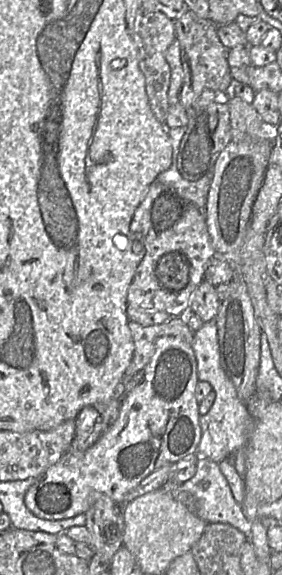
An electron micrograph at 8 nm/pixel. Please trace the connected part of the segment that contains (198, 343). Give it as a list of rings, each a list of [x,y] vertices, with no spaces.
[[[215,318],[210,322],[203,323],[194,331],[190,345],[197,360],[198,380],[208,382],[212,391],[215,392],[215,400],[211,409],[207,414],[200,416],[202,435],[196,455],[198,459],[200,457],[208,458],[216,463],[233,456],[234,465],[235,453],[245,447],[253,429],[253,418],[246,403],[238,397],[234,384],[221,366]]]

